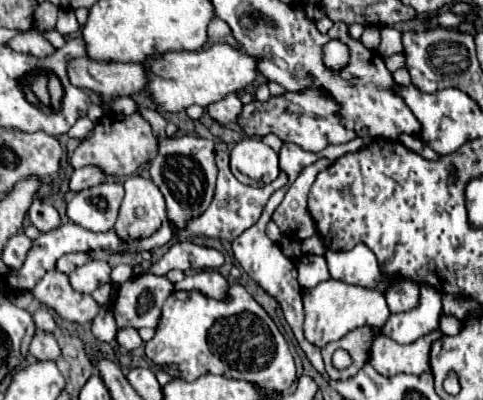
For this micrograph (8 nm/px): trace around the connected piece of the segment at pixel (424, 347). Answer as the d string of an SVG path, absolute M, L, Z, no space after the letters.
M434 330L412 344L398 344L392 338L380 334L370 350L370 364L380 374L392 377L400 372L419 376L430 370L430 346L442 336L440 330Z

